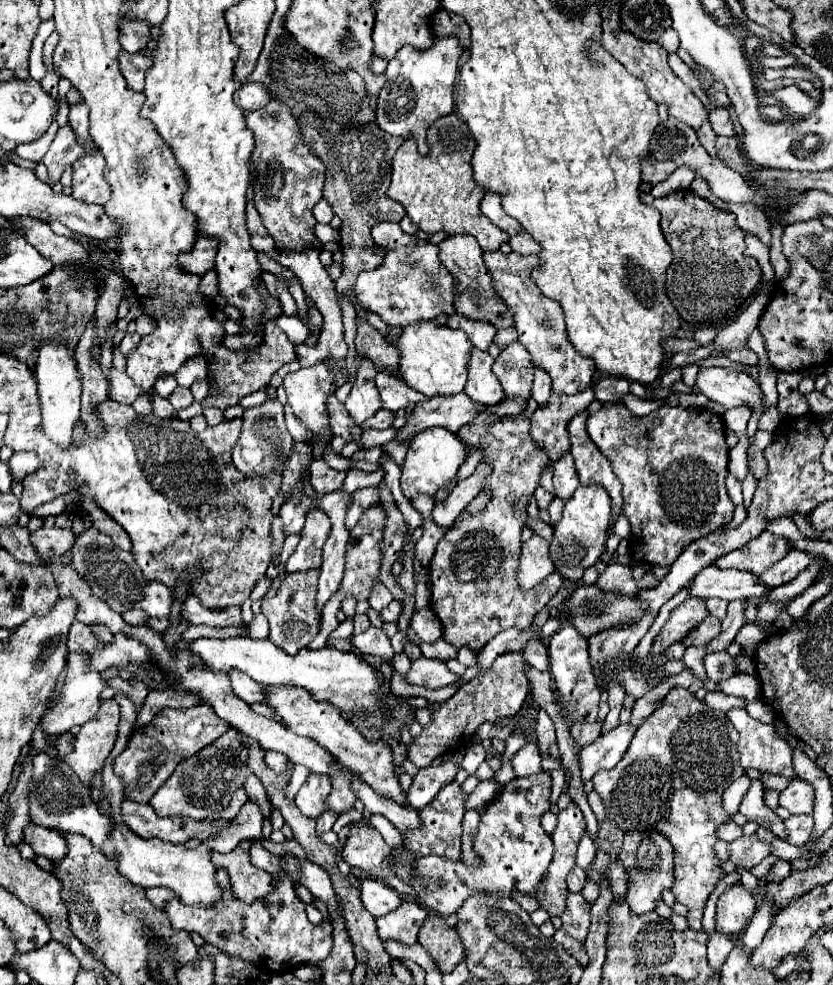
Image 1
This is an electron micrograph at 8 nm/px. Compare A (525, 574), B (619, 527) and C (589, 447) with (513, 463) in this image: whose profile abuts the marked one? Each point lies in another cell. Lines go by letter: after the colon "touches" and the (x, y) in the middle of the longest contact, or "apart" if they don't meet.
A: touches (516, 574)
B: apart
C: apart

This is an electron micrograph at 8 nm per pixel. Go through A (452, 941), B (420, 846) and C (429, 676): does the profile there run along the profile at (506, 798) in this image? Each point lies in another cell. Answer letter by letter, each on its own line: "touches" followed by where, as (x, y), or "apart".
A: touches (438, 913)
B: touches (440, 855)
C: apart

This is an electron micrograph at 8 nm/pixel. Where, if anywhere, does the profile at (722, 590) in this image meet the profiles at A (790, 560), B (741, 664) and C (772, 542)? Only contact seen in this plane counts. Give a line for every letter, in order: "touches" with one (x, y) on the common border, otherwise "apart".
A: touches (761, 582)
B: apart
C: touches (735, 569)

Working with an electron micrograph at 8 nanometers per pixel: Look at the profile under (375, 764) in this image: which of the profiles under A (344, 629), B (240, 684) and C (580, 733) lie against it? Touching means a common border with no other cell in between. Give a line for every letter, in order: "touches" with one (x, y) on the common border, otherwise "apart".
A: apart
B: touches (264, 693)
C: apart

